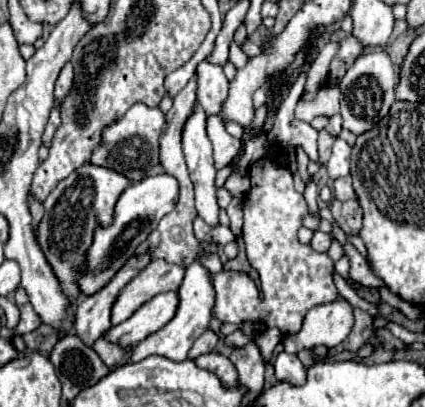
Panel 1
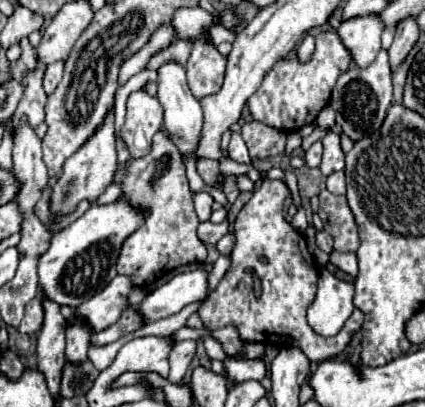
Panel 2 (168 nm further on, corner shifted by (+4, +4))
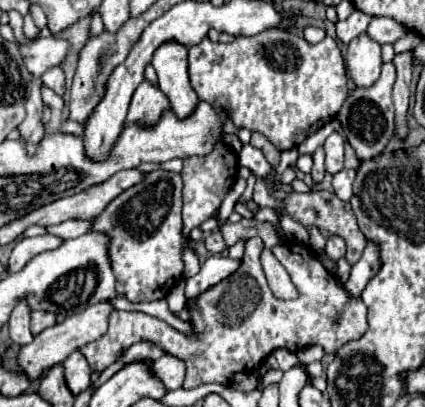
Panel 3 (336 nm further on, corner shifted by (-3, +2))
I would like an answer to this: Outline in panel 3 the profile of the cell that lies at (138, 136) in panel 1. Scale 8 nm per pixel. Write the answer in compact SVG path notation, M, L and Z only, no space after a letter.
M144 80L132 96L126 122L128 124L144 124L144 128L148 128L148 124L160 122L160 112L164 112L164 108L170 108L168 98L160 92L160 88L152 86L150 82Z

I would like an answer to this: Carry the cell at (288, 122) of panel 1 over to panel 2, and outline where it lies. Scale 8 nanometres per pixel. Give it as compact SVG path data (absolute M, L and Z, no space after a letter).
M307 34L307 36L301 40L299 48L297 48L297 58L299 58L301 62L307 62L307 60L311 58L313 50L315 50L315 38L313 38L311 34Z

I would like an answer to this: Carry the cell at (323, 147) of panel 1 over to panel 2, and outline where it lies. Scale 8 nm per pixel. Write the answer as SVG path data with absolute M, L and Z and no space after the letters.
M315 142L307 152L305 152L305 164L309 168L317 168L321 164L321 154L323 154L323 144Z

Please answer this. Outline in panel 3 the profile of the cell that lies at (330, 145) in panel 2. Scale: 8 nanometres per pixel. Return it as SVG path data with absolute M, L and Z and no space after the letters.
M338 132L330 134L328 140L324 142L324 150L326 150L326 172L336 174L344 170L344 136Z

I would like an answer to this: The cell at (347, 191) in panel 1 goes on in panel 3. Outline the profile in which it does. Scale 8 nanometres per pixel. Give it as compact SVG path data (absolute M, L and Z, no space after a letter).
M342 170L342 172L334 174L332 186L334 186L334 192L336 192L338 198L342 198L342 200L350 200L350 196L352 196L352 182L354 182L354 176L356 176L354 170Z

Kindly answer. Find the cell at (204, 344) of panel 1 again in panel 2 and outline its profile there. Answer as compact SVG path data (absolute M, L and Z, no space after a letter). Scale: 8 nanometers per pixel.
M185 340L185 342L179 342L171 348L171 352L169 352L169 376L167 376L169 382L177 384L183 380L189 364L193 360L195 346L197 346L195 340Z

